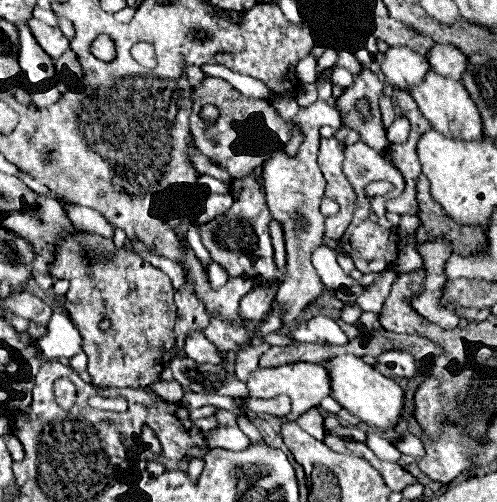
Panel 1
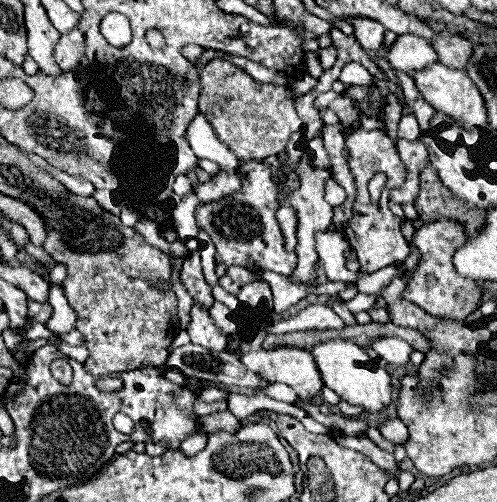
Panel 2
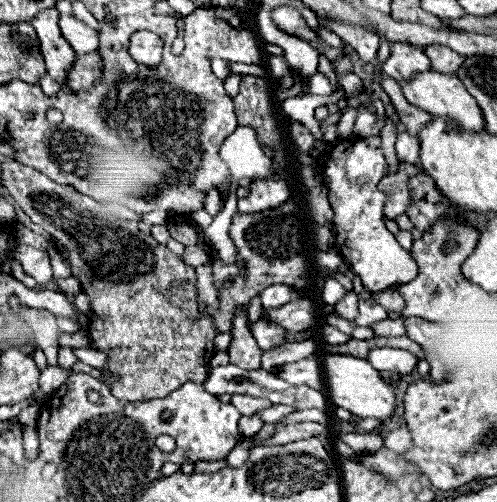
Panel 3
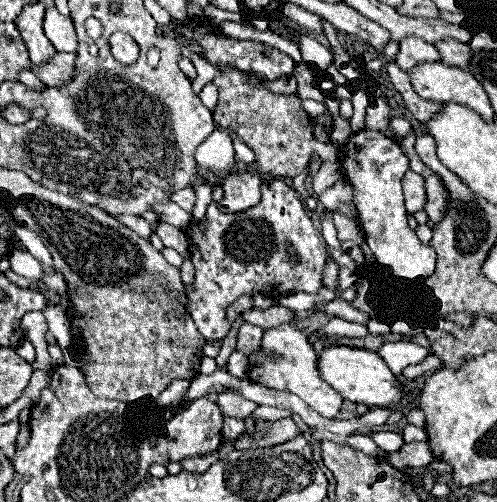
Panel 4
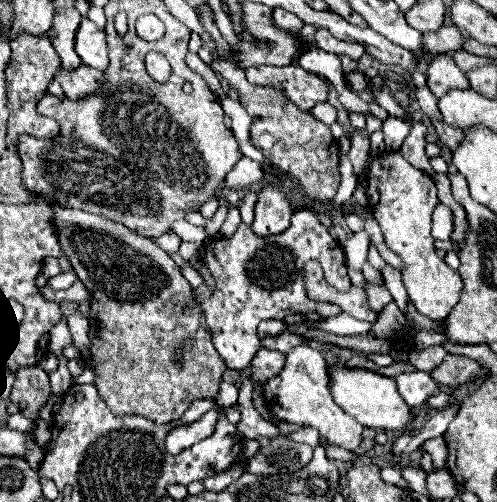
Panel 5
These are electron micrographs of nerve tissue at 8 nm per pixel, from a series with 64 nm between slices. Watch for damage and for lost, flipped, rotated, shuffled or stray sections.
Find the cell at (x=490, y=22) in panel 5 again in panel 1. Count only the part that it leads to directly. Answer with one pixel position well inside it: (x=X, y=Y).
(x=443, y=8)

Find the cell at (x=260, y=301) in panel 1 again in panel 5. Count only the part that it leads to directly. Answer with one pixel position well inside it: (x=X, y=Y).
(x=287, y=340)

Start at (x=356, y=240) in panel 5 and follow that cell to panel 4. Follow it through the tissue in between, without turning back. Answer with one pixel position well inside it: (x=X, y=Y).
(x=329, y=233)

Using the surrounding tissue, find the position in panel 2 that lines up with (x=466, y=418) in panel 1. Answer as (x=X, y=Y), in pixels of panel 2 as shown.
(x=464, y=413)

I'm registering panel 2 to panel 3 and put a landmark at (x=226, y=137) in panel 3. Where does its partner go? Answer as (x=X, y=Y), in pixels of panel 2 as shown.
(x=188, y=119)

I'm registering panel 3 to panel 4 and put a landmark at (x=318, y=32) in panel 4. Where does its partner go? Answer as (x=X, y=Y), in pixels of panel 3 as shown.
(x=306, y=34)

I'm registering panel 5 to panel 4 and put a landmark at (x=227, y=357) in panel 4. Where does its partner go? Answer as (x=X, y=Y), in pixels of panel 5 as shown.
(x=251, y=382)

